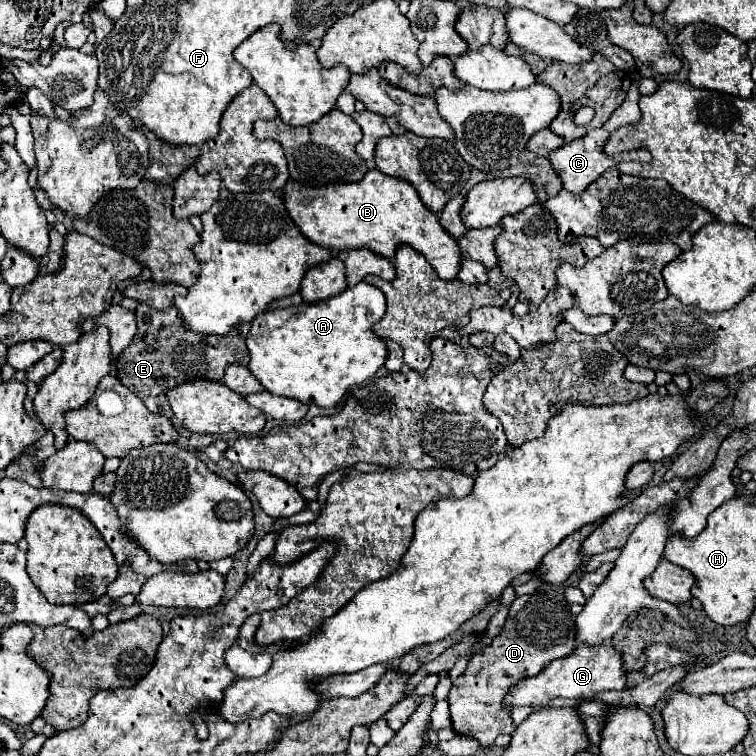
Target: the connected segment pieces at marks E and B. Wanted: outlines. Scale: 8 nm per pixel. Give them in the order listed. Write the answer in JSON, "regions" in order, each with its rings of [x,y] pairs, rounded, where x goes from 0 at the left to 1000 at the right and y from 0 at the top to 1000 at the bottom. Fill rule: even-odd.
{"regions":[[[[184,402],[179,415],[181,415],[181,442],[173,450],[173,455],[155,471],[155,500],[173,519],[179,519],[200,545],[224,550],[224,532],[218,526],[218,519],[239,508],[242,495],[250,497],[247,487],[258,487],[261,500],[292,503],[298,484],[321,479],[319,447],[327,444],[332,434],[329,429],[321,429],[324,434],[316,434],[316,452],[311,452],[308,442],[266,444],[266,442],[250,439],[239,429],[237,413],[229,405],[218,410],[205,410],[205,407],[197,407],[194,402]],[[319,437],[324,437],[321,444],[319,444]]],[[[491,222],[483,228],[480,238],[459,243],[409,246],[393,238],[380,238],[369,257],[374,259],[377,275],[396,307],[419,325],[435,331],[483,325],[499,336],[520,341],[528,323],[541,323],[565,341],[581,368],[599,370],[604,365],[610,347],[604,320],[583,302],[578,283],[562,275],[552,251],[530,235],[515,235],[499,222]]]]}

